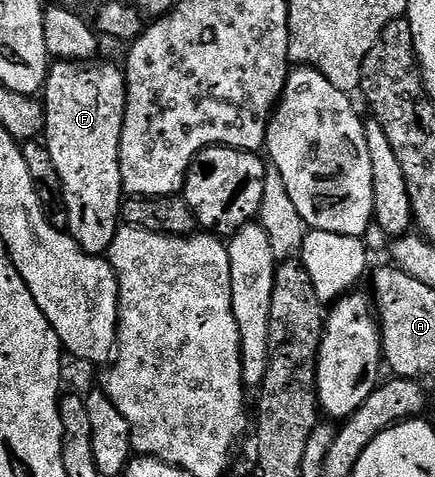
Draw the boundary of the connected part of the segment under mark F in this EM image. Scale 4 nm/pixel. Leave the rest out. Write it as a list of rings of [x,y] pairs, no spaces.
[[[57,61],[49,68],[43,88],[45,129],[43,142],[59,169],[69,225],[67,234],[89,255],[104,256],[119,230],[123,192],[121,189],[121,134],[125,120],[125,72],[113,63]]]

